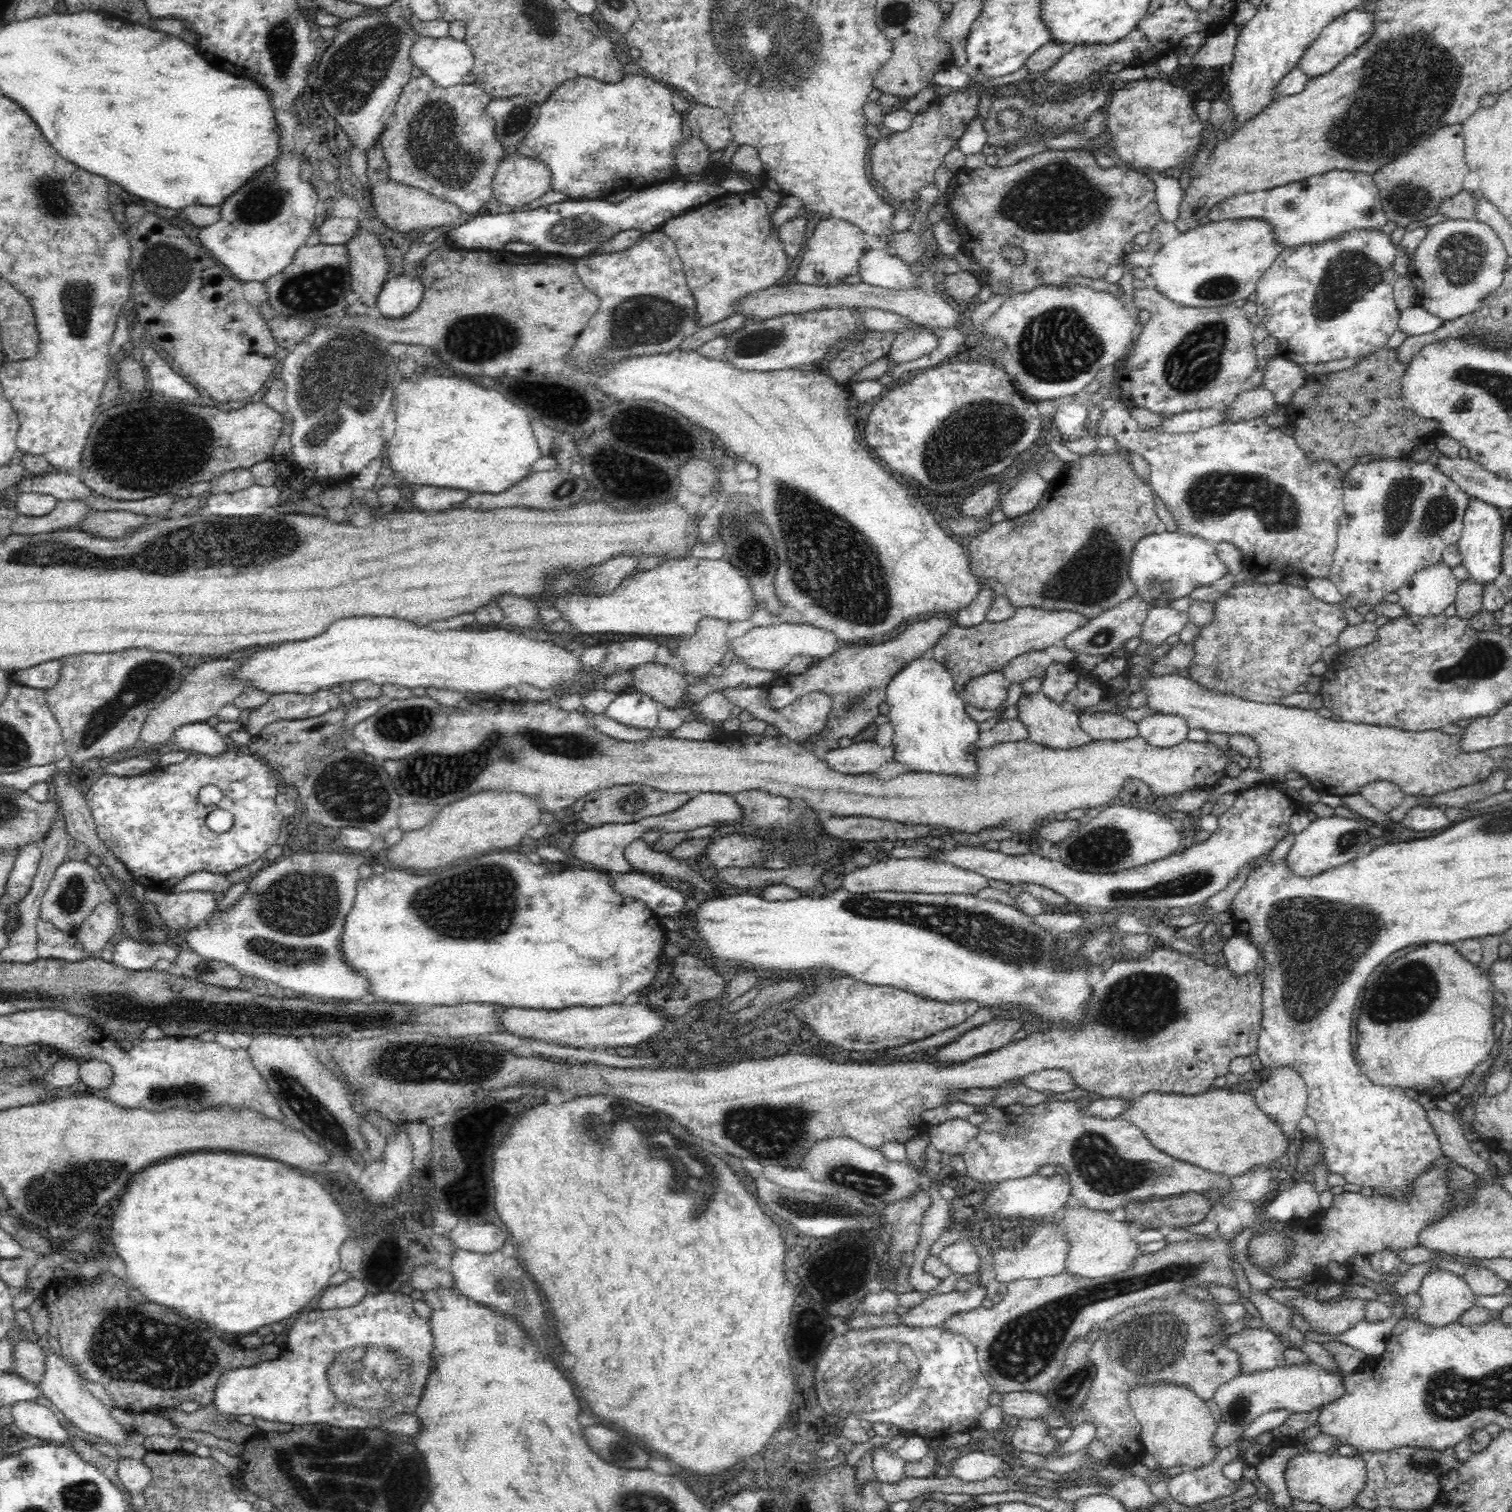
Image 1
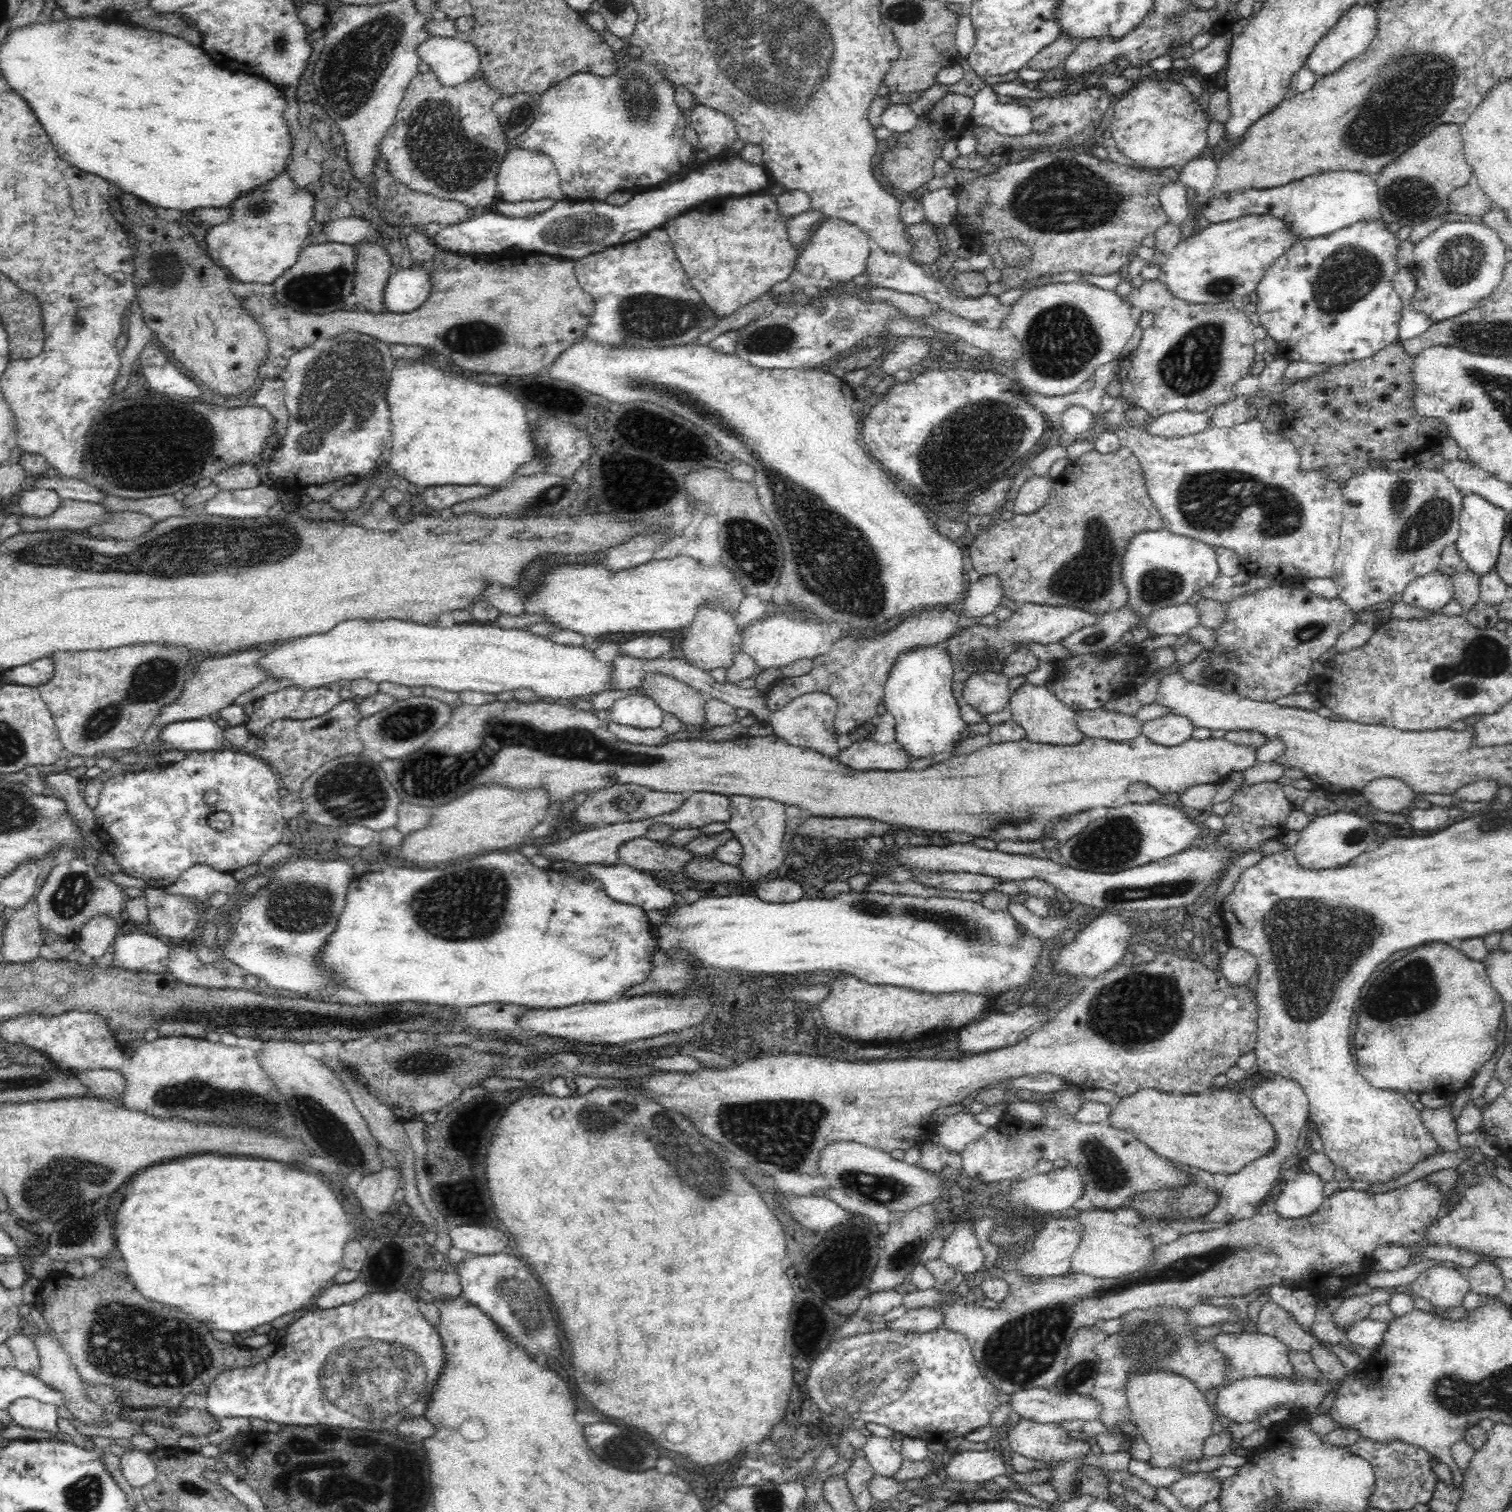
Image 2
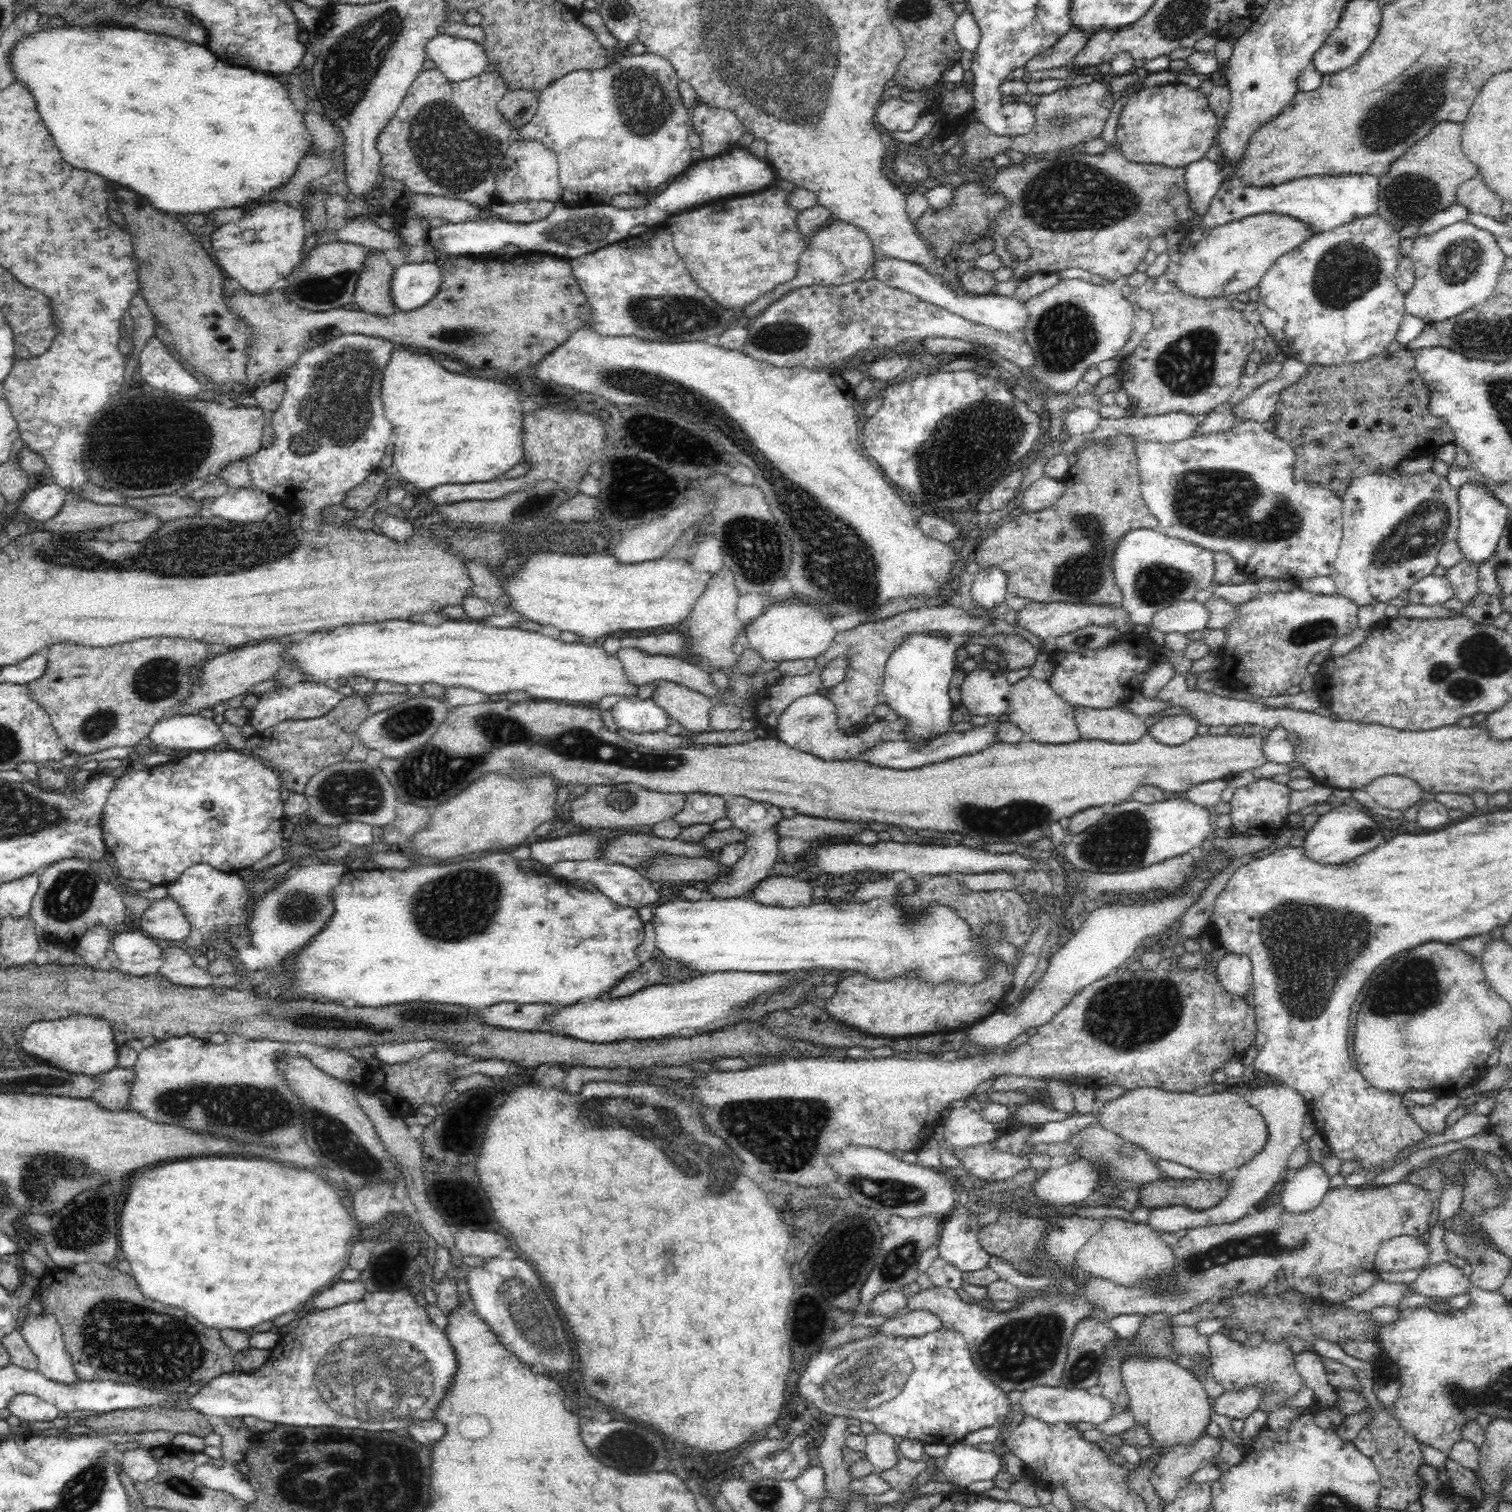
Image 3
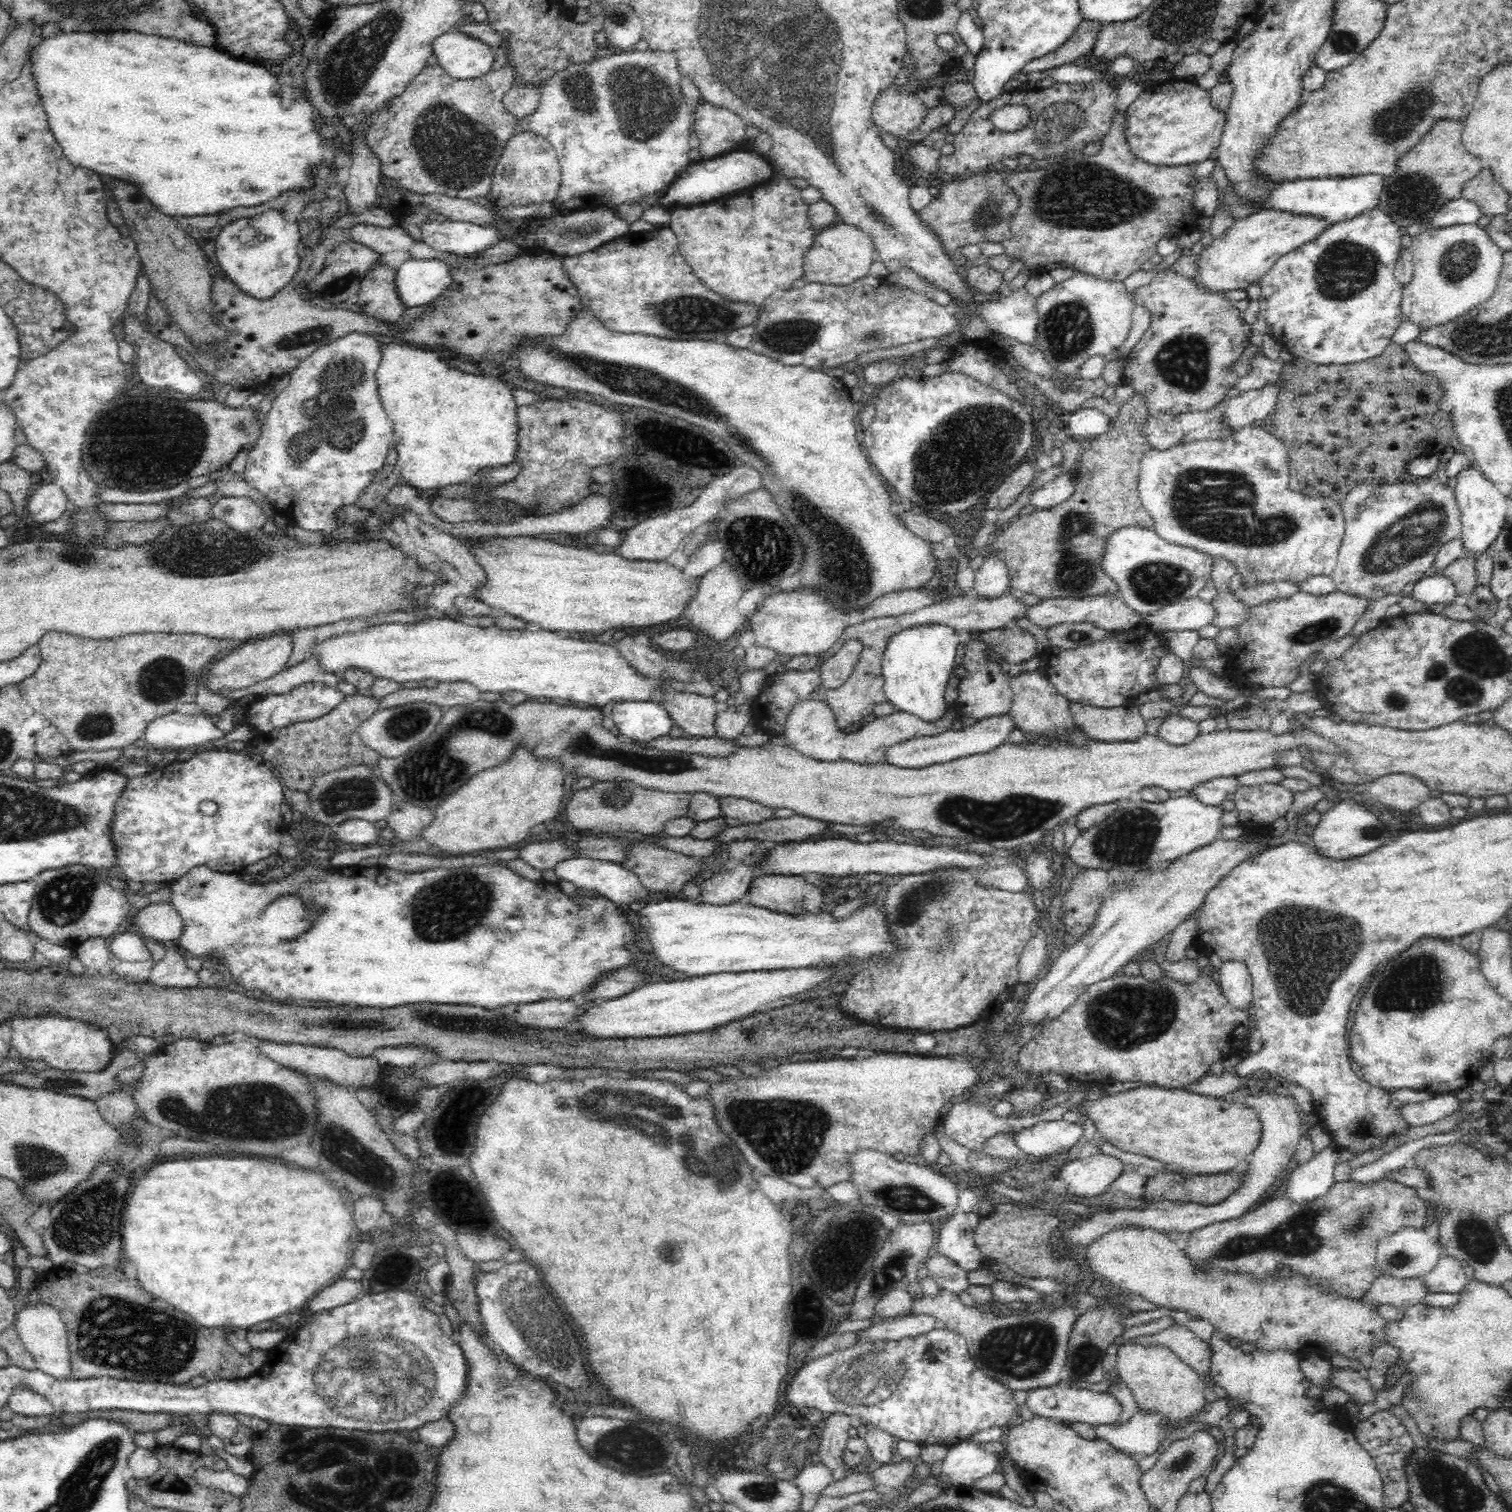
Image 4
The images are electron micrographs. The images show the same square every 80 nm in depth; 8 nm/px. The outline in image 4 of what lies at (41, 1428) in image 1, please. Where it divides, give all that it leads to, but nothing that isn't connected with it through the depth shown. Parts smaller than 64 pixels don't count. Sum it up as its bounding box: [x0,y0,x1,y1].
[7,1385,54,1416]

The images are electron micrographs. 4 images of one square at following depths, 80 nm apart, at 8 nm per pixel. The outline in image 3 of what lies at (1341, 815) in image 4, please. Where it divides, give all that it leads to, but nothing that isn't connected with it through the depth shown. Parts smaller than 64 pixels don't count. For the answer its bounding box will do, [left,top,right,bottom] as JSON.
[1303,804,1384,864]

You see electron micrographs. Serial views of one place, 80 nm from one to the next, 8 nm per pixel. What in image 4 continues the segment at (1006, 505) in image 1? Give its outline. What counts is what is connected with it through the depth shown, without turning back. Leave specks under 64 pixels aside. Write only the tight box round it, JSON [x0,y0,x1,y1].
[1031,472,1077,510]

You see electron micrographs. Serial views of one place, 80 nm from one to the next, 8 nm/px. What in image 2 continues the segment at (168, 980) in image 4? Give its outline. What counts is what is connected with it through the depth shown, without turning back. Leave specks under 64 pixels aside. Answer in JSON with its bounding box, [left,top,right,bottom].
[164,942,226,988]

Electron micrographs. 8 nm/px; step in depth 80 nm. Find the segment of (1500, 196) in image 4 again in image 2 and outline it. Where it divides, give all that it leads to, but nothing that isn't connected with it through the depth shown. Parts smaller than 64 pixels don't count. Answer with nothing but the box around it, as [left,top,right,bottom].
[1448,182,1494,216]

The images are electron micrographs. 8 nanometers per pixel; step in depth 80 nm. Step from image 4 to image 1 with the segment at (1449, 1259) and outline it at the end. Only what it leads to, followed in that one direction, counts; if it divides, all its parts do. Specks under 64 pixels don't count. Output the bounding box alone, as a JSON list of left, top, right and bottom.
[1413,1269,1474,1326]

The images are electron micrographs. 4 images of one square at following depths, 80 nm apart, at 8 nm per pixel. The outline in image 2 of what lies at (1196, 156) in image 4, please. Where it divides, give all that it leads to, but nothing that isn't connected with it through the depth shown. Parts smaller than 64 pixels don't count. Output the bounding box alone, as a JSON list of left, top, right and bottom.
[1112,79,1210,170]

